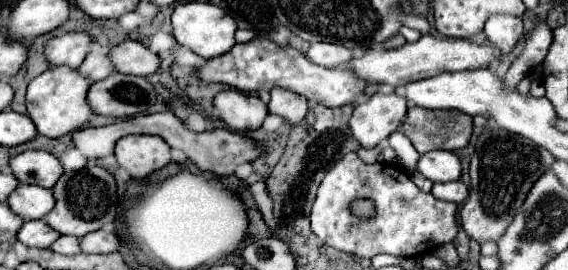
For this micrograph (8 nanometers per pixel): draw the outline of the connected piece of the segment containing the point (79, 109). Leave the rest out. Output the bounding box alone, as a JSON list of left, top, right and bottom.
[26,67,94,137]

